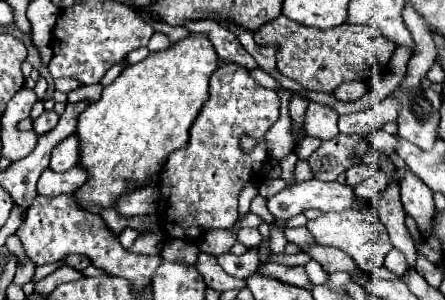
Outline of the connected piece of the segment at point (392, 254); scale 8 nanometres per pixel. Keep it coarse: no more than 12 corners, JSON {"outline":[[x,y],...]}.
{"outline":[[398,250],[388,252],[384,266],[394,274],[406,274],[408,264]]}

